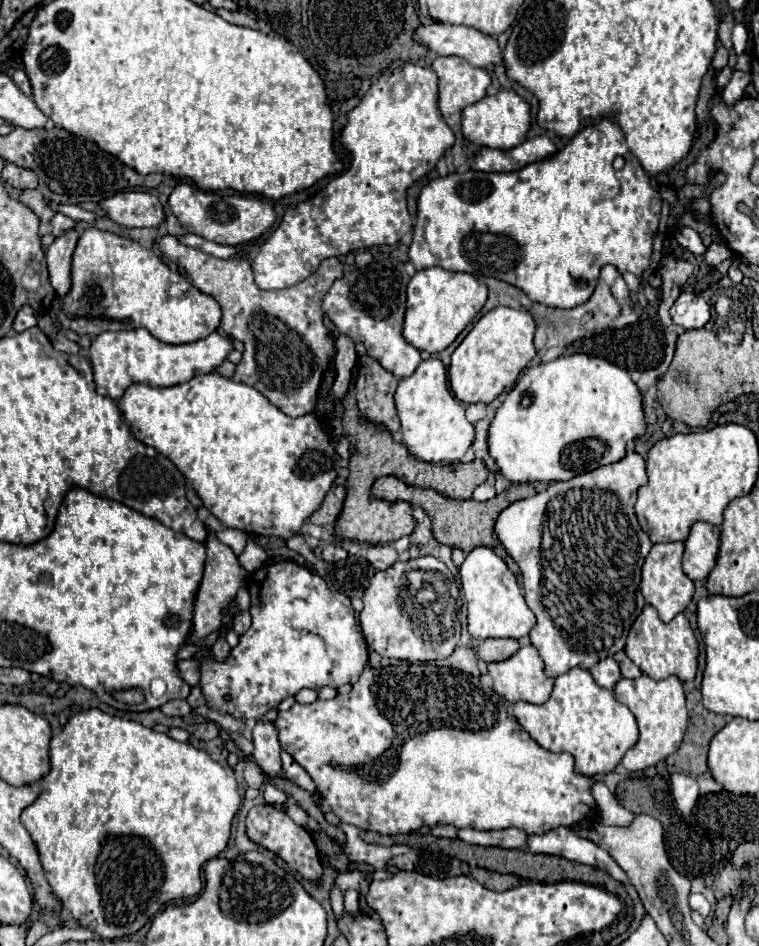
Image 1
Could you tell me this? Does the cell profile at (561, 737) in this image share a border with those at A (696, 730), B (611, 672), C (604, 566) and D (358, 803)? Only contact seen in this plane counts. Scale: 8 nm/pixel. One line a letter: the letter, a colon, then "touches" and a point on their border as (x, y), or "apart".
A: apart
B: touches (597, 682)
C: touches (572, 668)
D: touches (547, 748)

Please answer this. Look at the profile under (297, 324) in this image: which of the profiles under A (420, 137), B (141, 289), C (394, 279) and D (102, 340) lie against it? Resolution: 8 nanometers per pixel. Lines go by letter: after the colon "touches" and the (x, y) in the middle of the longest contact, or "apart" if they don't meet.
A: touches (251, 267)
B: touches (205, 294)
C: touches (325, 295)
D: touches (228, 335)

